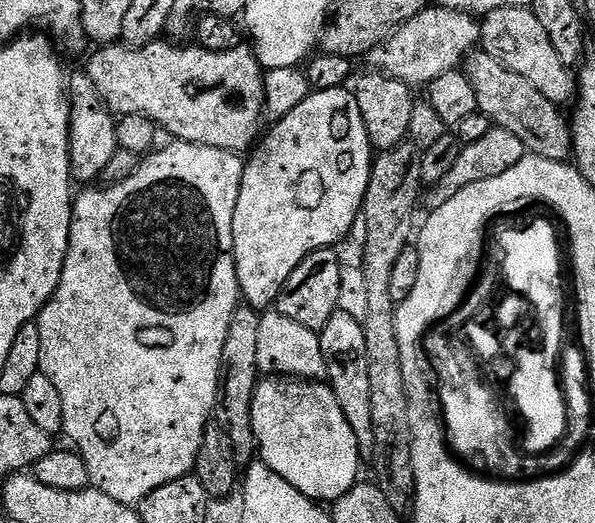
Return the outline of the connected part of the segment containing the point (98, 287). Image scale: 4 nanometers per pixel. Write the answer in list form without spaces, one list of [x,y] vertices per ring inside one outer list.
[[[173,141],[170,142],[170,144],[170,147],[163,148],[164,146],[162,146],[160,149],[154,150],[152,154],[140,164],[140,167],[134,175],[127,177],[122,183],[102,186],[102,191],[93,191],[97,189],[85,189],[82,190],[85,191],[82,195],[80,192],[80,194],[74,198],[73,220],[71,221],[71,237],[69,238],[69,248],[67,249],[67,261],[63,265],[63,273],[59,277],[59,285],[55,289],[53,297],[47,300],[45,308],[35,320],[37,328],[39,329],[39,341],[43,345],[40,374],[51,377],[51,382],[55,384],[55,389],[59,393],[59,397],[63,397],[64,438],[69,438],[70,441],[74,443],[70,444],[75,448],[77,454],[83,457],[83,461],[87,465],[90,484],[92,484],[96,490],[107,493],[107,497],[115,497],[115,501],[119,501],[128,507],[140,505],[155,489],[159,489],[163,485],[167,485],[179,477],[190,474],[190,472],[196,468],[197,454],[201,448],[203,433],[215,415],[217,393],[221,385],[221,362],[223,361],[223,345],[227,341],[227,329],[231,329],[231,317],[237,312],[239,300],[241,299],[241,286],[237,280],[235,257],[233,256],[233,218],[235,217],[235,205],[239,201],[239,185],[243,181],[243,173],[245,172],[242,156],[236,151],[215,149],[214,147],[203,145],[202,143]]]

